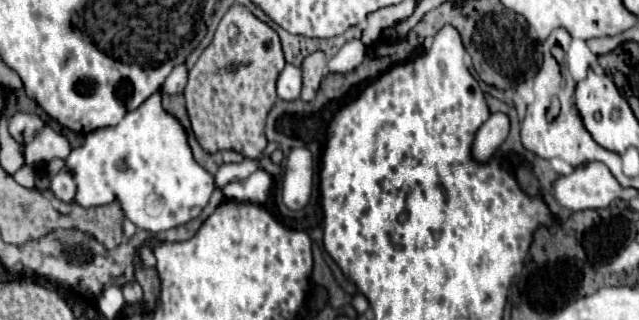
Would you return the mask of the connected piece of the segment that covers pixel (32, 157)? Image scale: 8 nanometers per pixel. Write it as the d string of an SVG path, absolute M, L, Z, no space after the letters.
M45 125L41 131L35 133L33 141L25 145L23 153L25 153L25 165L37 171L53 157L65 159L71 153L71 145L63 135L55 133L51 127Z

